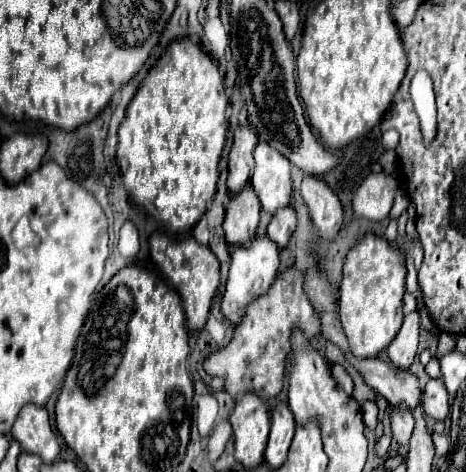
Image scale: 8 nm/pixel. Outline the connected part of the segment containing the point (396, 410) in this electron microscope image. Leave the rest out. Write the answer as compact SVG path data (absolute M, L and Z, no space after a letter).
M389 406L391 414L391 428L393 428L393 436L395 440L399 442L399 454L401 456L407 456L409 452L409 436L411 436L411 430L413 430L413 418L409 412L403 410L403 406Z

